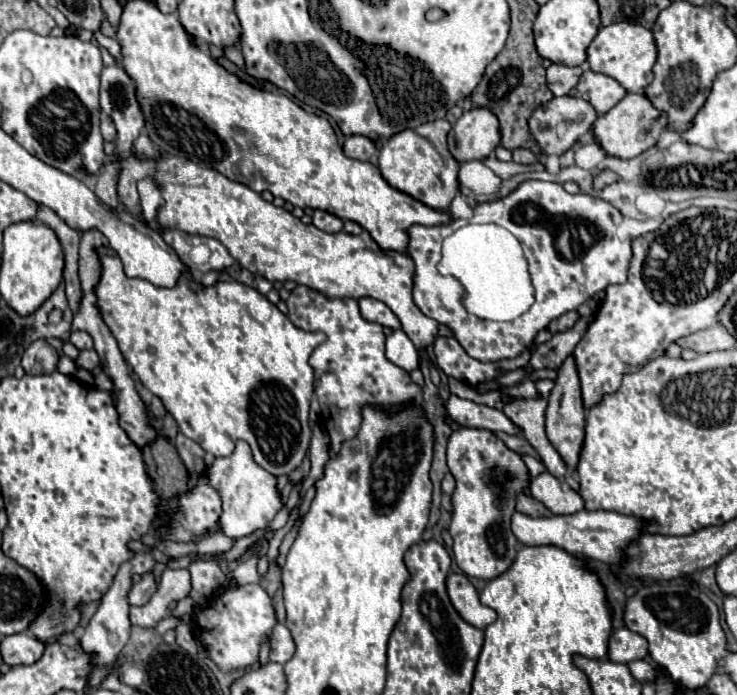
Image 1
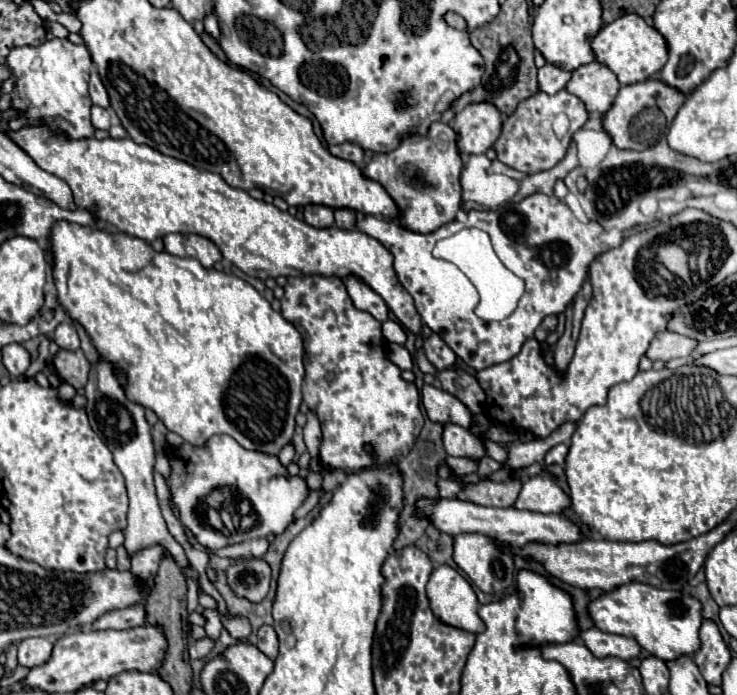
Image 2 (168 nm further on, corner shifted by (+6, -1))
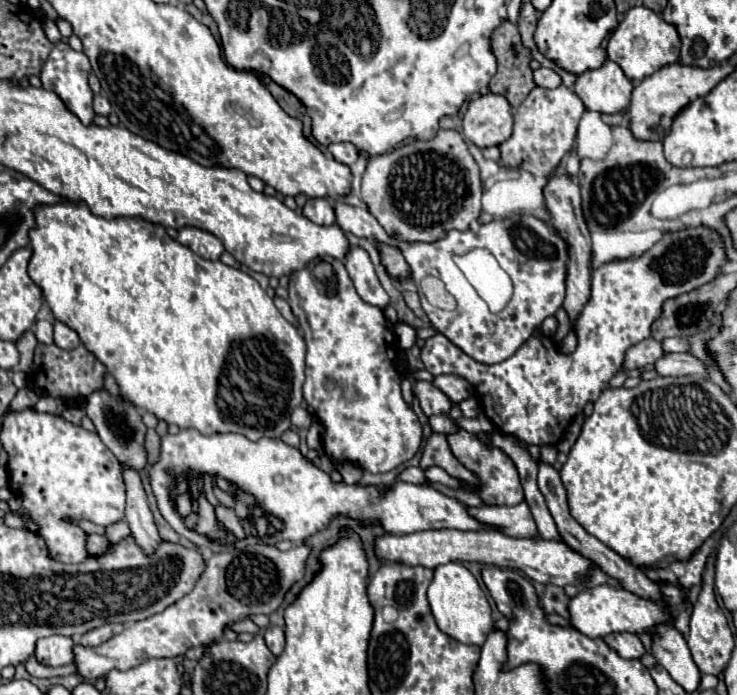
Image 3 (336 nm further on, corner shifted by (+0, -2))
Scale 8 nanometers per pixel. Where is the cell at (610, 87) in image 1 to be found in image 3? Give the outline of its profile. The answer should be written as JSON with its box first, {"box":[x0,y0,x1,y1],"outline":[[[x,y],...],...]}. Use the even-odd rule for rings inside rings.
{"box":[575,59,633,113],"outline":[[[607,59],[599,69],[579,75],[575,83],[575,93],[583,105],[599,113],[625,111],[631,103],[631,91],[633,83],[611,59]]]}

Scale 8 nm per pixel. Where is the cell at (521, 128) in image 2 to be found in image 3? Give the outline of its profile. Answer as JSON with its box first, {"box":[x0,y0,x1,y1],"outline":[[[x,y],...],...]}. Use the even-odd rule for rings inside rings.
{"box":[499,85,583,175],"outline":[[[559,85],[557,89],[535,87],[527,95],[527,99],[515,109],[513,135],[499,145],[501,161],[511,169],[529,171],[533,175],[551,173],[561,163],[563,155],[569,153],[573,147],[583,109],[583,101],[565,85]]]}

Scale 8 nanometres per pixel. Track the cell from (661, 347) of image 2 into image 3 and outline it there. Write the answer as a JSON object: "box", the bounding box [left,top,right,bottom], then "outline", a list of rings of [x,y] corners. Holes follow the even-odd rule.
{"box":[621,339,663,371],"outline":[[[643,339],[643,341],[631,345],[631,347],[625,351],[625,359],[623,359],[621,369],[623,369],[623,371],[643,369],[645,365],[655,363],[661,355],[663,355],[663,351],[661,351],[659,341],[655,341],[655,339]]]}

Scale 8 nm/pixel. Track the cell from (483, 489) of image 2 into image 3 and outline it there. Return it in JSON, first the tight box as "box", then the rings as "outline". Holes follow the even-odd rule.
{"box":[421,433,479,491],"outline":[[[431,433],[425,439],[425,447],[423,447],[423,455],[421,455],[421,469],[427,469],[431,465],[439,465],[451,477],[461,479],[465,483],[467,491],[475,491],[479,485],[475,481],[475,475],[467,473],[467,469],[463,469],[463,465],[459,465],[459,461],[455,461],[455,455],[451,453],[451,449],[447,449],[447,439],[443,433]]]}

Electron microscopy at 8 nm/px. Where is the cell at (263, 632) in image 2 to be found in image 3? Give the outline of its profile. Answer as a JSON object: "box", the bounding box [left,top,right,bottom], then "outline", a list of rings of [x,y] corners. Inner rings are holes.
{"box":[263,625,285,655],"outline":[[[271,625],[271,627],[265,629],[263,637],[265,637],[265,643],[267,643],[267,647],[271,649],[273,655],[279,655],[283,651],[283,647],[285,647],[285,631],[283,629]]]}

